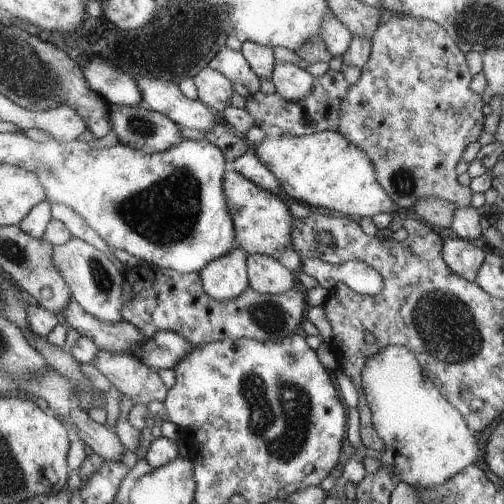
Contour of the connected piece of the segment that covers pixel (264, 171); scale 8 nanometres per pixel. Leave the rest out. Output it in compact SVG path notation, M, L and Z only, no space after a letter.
M246 152L238 159L234 158L229 168L245 176L250 182L257 184L260 188L268 192L278 194L280 183L278 179L265 164L262 164L258 157L250 152Z

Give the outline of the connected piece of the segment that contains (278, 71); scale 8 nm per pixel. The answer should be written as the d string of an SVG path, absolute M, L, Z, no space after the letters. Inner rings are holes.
M275 61L270 79L275 86L274 92L284 100L295 101L311 91L315 77L300 66Z

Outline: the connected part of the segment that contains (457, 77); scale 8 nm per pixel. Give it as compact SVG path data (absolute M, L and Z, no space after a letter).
M397 14L386 17L376 27L371 39L371 53L368 62L361 68L361 77L356 83L349 86L349 92L340 103L339 114L342 117L339 118L338 132L370 157L376 171L376 180L399 208L410 208L415 203L415 200L422 197L440 197L449 200L458 207L471 205L473 192L470 187L463 187L457 182L456 164L460 162L462 152L464 152L466 146L470 142L478 141L478 138L480 138L485 116L482 115L482 106L484 106L482 97L470 89L473 74L469 69L465 53L458 48L448 31L444 30L437 22L412 15Z

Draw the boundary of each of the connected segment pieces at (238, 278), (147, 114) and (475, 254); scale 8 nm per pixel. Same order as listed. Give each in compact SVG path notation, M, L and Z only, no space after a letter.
M238 246L211 260L198 274L208 296L219 301L236 298L249 288L247 254Z
M109 105L109 121L120 145L146 154L164 152L179 142L182 134L173 120L142 105Z
M452 238L443 241L442 259L448 268L459 277L474 283L478 270L487 253L464 238Z

